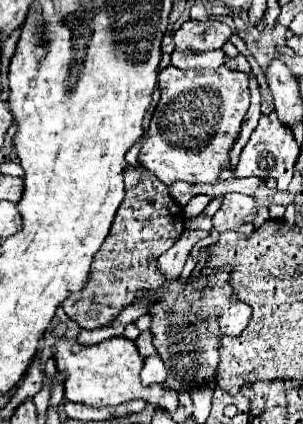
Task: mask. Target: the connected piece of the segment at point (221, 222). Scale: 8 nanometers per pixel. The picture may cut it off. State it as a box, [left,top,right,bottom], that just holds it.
[212,193,258,237]

